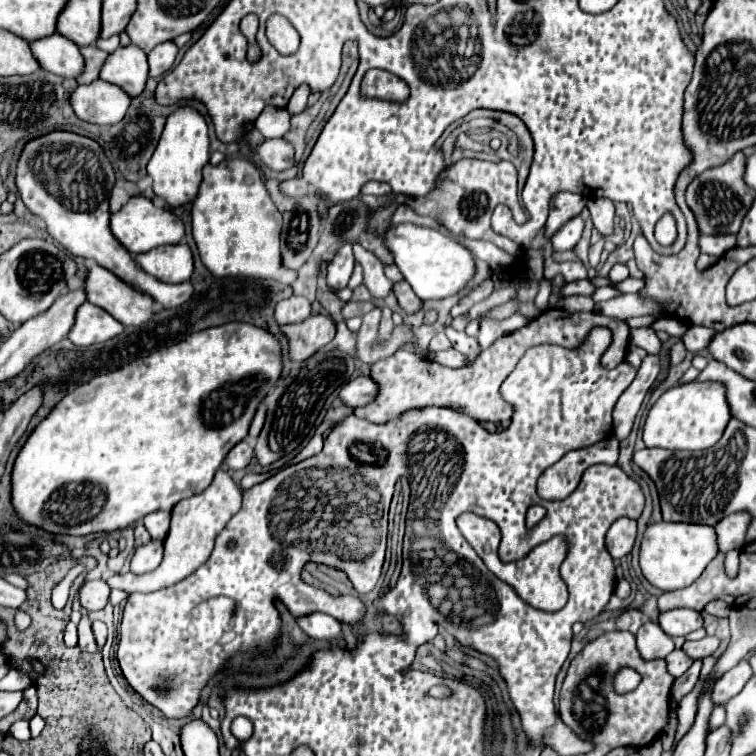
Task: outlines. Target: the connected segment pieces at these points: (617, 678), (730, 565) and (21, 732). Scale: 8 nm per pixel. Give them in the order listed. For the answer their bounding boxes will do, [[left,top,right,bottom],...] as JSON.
[[614,668,640,694],[724,550,738,576],[10,720,32,740]]

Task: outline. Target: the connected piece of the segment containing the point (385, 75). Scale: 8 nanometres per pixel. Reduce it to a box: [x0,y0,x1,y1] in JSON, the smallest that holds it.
[360,68,409,102]

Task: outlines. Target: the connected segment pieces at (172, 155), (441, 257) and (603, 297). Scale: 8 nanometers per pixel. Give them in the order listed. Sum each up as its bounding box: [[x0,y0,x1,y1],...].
[[148,106,210,206],[386,222,476,300],[592,286,621,303]]

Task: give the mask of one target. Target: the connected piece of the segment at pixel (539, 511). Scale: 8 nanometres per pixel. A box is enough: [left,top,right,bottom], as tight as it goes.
[526,506,546,530]

